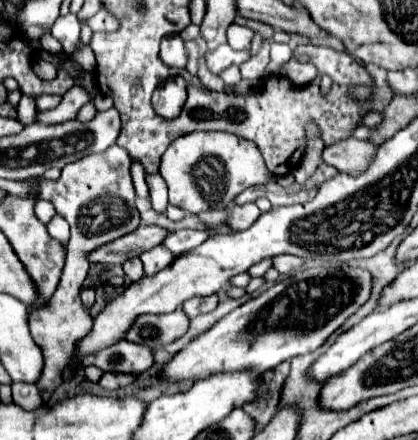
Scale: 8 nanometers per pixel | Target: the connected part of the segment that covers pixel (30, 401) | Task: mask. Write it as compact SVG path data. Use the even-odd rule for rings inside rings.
M24 382L12 384L12 398L24 410L34 410L34 408L42 406L40 390L36 388L36 384L24 384Z

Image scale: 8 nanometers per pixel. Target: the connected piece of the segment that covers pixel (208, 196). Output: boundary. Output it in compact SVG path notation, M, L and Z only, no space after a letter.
M194 132L192 136L180 136L180 140L174 140L164 152L160 176L168 184L170 204L190 214L226 208L242 190L274 180L256 144L228 136L226 132Z

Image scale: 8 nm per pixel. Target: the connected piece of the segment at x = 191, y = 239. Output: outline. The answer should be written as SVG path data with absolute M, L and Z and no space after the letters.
M178 230L178 232L172 232L164 240L164 246L174 256L180 256L184 252L190 252L194 246L200 246L206 238L208 238L208 234L206 232L200 232L200 230Z

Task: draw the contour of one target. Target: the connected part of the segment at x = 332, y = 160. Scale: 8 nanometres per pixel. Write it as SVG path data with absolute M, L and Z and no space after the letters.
M348 138L326 146L322 158L326 164L332 164L338 172L348 172L354 176L356 172L362 172L370 164L374 152L376 146L370 144L370 140Z

